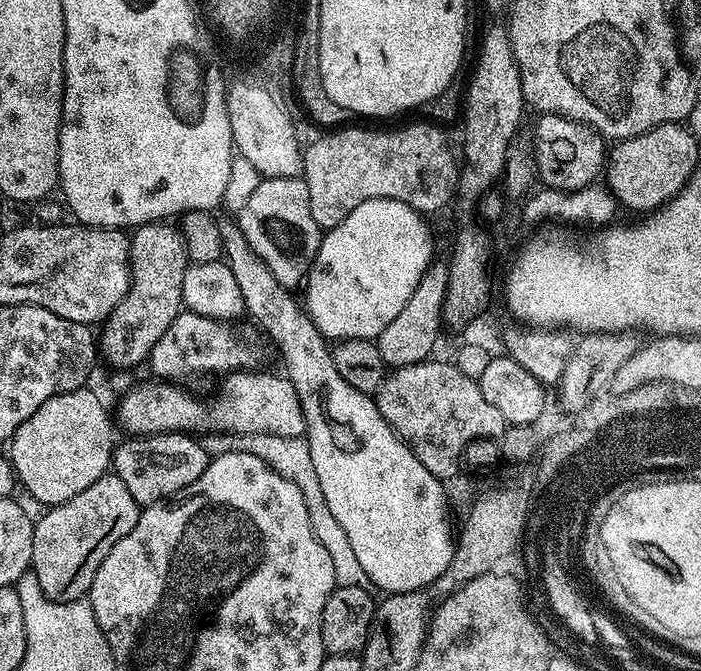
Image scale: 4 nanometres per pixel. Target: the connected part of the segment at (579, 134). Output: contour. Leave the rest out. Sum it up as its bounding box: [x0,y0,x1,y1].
[534,114,606,192]

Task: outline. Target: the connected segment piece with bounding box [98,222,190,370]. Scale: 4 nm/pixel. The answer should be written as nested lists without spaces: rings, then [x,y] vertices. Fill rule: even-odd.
[[[157,222],[155,224],[143,224],[141,228],[131,233],[130,239],[132,258],[132,285],[122,298],[122,302],[113,310],[103,325],[104,337],[101,335],[98,340],[98,348],[113,365],[113,369],[129,369],[134,364],[143,365],[152,348],[166,334],[170,322],[178,318],[178,314],[184,308],[182,298],[182,282],[186,279],[186,270],[189,266],[188,247],[184,244],[184,233],[179,227],[175,228],[172,222]]]

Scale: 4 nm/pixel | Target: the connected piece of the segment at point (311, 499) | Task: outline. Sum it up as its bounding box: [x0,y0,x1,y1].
[226,432,371,589]

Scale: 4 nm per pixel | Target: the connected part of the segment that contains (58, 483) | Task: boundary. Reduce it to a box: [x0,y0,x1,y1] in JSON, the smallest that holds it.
[10,386,114,506]

